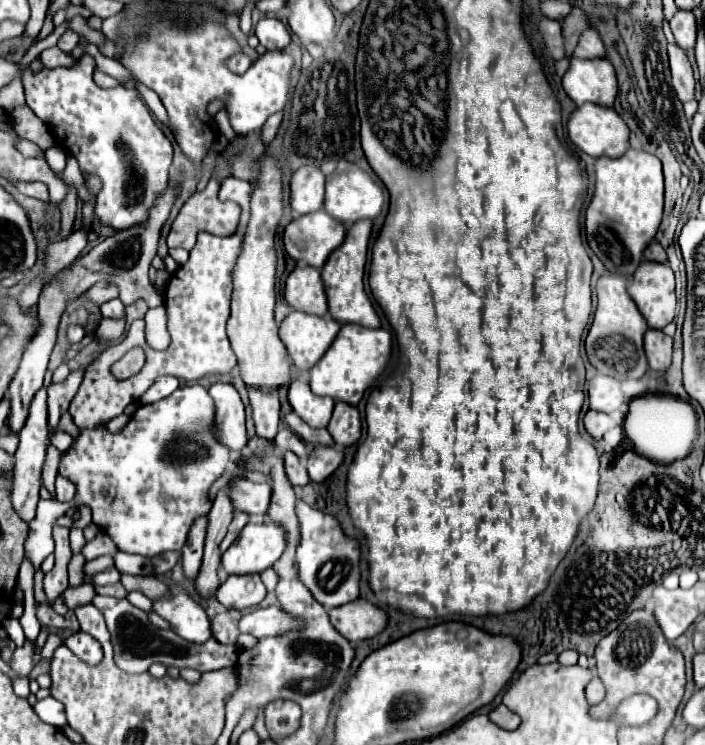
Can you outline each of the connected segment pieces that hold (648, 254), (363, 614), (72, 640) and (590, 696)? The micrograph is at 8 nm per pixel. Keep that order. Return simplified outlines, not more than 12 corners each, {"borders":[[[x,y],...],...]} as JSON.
{"borders":[[[651,242],[645,260],[667,262],[667,254],[659,242]],[[365,598],[329,610],[331,624],[357,644],[387,626]],[[75,632],[65,640],[75,656],[91,666],[103,658],[91,634]],[[599,678],[587,684],[587,702],[599,704],[605,698],[605,686]]]}

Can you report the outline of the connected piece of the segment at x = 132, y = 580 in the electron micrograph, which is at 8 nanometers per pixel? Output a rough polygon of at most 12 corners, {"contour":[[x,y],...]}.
{"contour":[[121,576],[127,592],[139,590],[153,602],[169,594],[155,576]]}

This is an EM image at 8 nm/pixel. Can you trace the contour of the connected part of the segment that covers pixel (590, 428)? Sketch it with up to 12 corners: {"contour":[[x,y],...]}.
{"contour":[[585,414],[583,424],[595,440],[613,426],[607,414]]}

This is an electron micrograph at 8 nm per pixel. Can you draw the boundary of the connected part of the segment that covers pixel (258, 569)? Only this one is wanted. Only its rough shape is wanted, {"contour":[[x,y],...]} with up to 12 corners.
{"contour":[[247,524],[223,570],[261,574],[285,550],[273,524]]}

